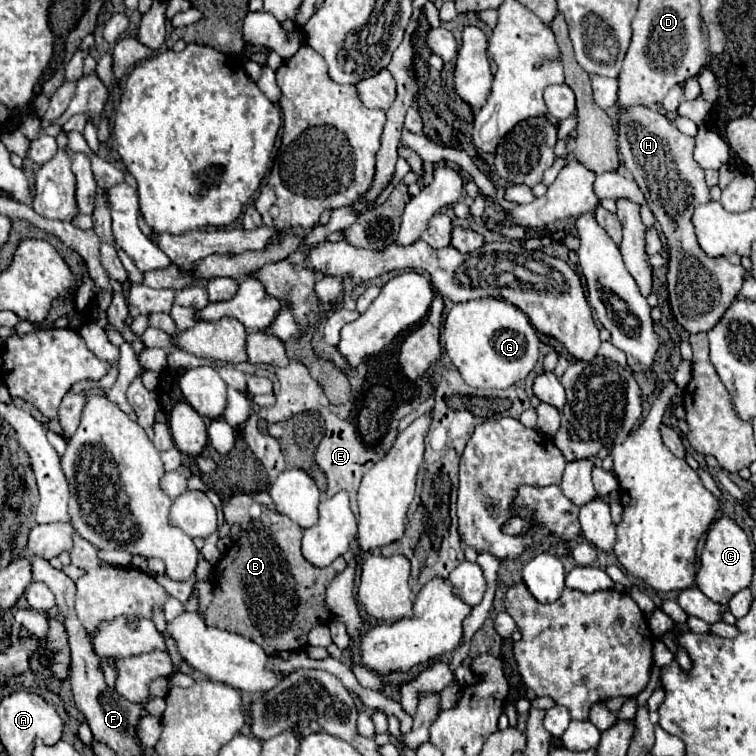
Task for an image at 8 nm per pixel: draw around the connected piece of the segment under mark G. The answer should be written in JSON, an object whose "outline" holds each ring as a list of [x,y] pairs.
{"outline":[[[493,297],[453,305],[445,319],[443,341],[451,363],[471,387],[507,389],[523,381],[539,357],[539,337],[529,317],[515,305]]]}

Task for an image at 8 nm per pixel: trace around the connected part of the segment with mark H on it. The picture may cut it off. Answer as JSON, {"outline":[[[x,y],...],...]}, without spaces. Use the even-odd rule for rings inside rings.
{"outline":[[[649,107],[629,109],[619,123],[619,153],[627,169],[633,173],[643,191],[649,209],[657,217],[661,231],[669,239],[669,301],[675,319],[689,331],[709,331],[719,323],[719,317],[731,307],[741,291],[745,269],[731,265],[727,257],[707,257],[697,245],[691,215],[693,209],[709,201],[709,187],[703,179],[703,169],[693,159],[695,137],[683,135],[665,115]]]}

